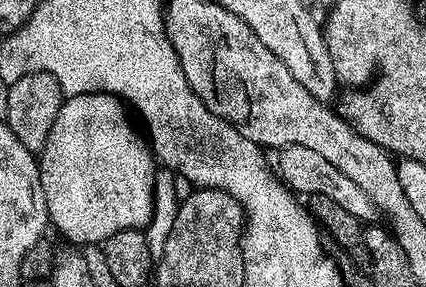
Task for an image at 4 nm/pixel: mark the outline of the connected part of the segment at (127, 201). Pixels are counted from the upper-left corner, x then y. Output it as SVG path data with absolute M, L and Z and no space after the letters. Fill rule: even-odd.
M110 93L67 96L38 157L40 183L44 187L50 225L58 228L68 240L75 241L78 247L101 246L103 241L116 235L116 231L142 229L150 222L154 210L156 158L149 140L140 129L138 134L126 112L127 106Z

